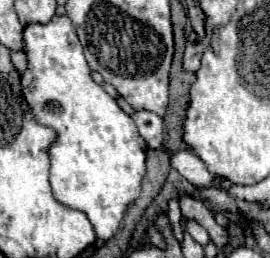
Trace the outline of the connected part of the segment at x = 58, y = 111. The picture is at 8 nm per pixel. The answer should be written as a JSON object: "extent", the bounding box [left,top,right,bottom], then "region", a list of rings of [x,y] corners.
{"extent":[22,16,148,242],"region":[[[68,16],[26,26],[24,52],[28,56],[28,68],[22,74],[24,98],[34,120],[56,130],[56,140],[48,146],[54,198],[72,210],[84,212],[96,236],[106,242],[116,234],[128,204],[140,196],[148,146],[132,118],[92,80],[76,28]]]}

